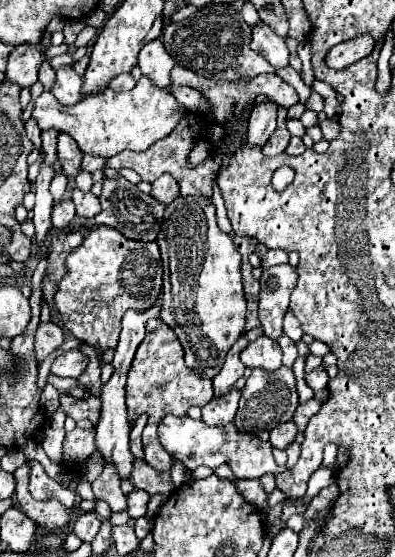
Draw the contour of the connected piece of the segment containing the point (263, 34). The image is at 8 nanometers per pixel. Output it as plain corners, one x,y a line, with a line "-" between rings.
259,24
253,28
253,42
251,48
261,52
265,60
275,68
287,68
289,64
289,50
285,44
285,38
277,36
267,24

